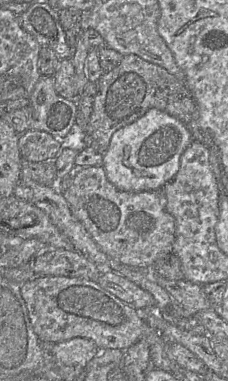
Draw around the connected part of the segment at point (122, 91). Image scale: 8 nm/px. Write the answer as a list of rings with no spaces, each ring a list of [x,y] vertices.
[[[124,55],[121,63],[102,74],[96,83],[98,91],[85,128],[85,146],[102,155],[107,151],[111,137],[117,130],[135,122],[152,108],[175,117],[186,126],[196,110],[195,101],[186,86],[164,68],[137,55]]]

